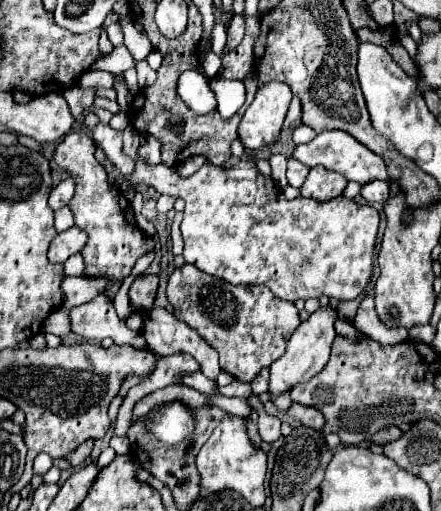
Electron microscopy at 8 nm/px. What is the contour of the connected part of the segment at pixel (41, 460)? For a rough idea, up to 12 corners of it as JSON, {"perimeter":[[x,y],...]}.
{"perimeter":[[40,453],[33,462],[33,472],[43,476],[53,467],[53,459]]}

